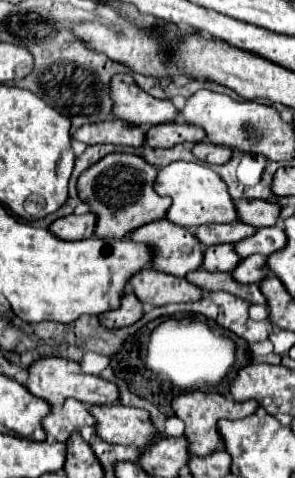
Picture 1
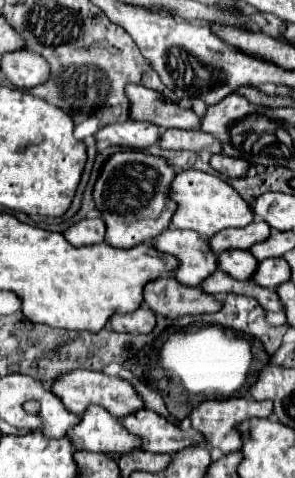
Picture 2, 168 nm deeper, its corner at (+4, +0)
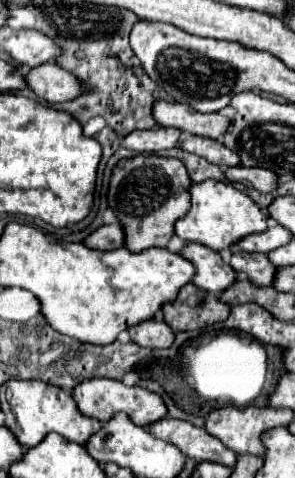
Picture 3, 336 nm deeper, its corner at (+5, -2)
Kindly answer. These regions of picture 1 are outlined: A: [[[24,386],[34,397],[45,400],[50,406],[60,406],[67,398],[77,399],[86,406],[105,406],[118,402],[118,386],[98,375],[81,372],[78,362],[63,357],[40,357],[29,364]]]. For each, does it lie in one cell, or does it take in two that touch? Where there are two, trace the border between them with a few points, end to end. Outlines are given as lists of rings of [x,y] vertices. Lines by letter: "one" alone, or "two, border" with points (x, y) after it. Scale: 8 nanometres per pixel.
A: one

